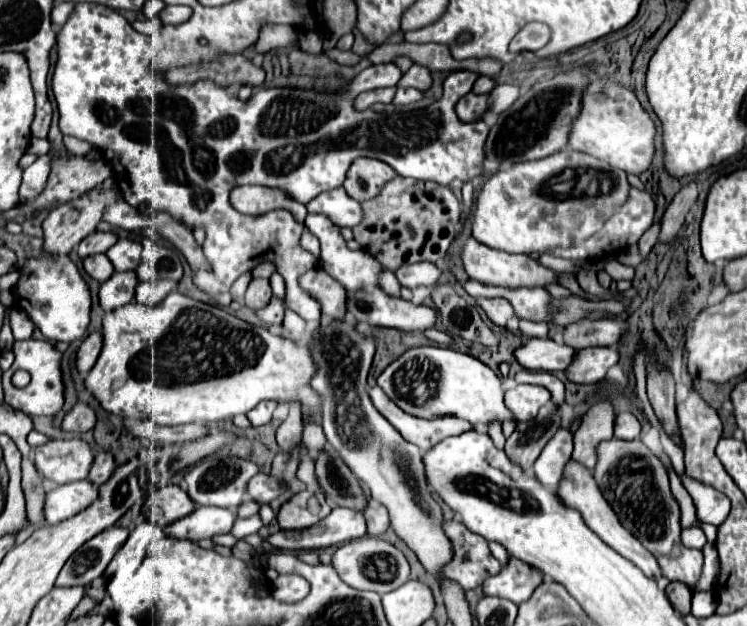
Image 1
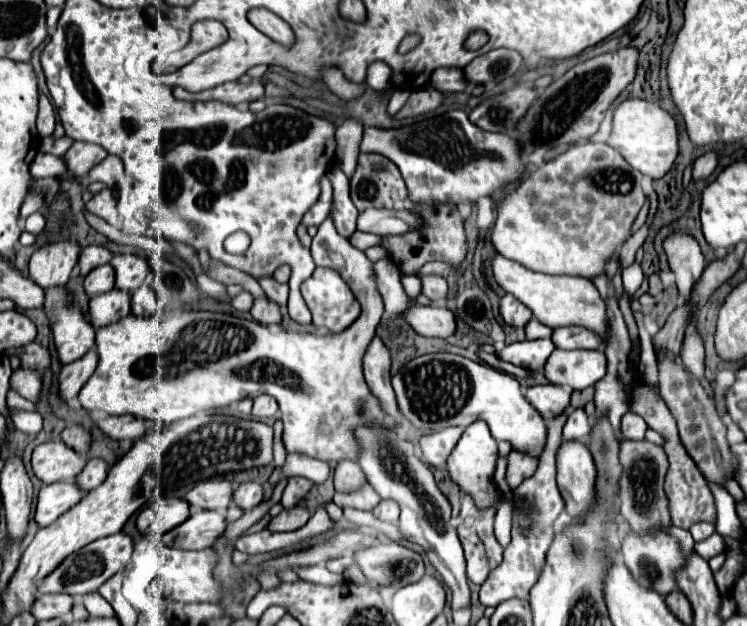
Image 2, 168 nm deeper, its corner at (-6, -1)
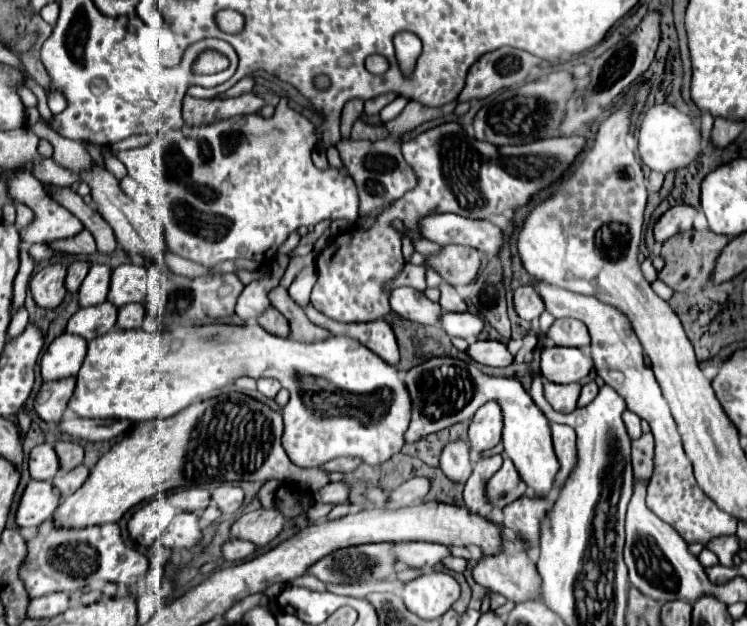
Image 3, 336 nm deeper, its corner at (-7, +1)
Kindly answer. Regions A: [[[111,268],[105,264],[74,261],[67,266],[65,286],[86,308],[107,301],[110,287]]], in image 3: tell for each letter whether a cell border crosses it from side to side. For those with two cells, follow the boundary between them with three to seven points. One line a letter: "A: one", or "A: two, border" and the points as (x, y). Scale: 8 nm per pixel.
A: two, border (90, 263), (83, 279), (75, 294)

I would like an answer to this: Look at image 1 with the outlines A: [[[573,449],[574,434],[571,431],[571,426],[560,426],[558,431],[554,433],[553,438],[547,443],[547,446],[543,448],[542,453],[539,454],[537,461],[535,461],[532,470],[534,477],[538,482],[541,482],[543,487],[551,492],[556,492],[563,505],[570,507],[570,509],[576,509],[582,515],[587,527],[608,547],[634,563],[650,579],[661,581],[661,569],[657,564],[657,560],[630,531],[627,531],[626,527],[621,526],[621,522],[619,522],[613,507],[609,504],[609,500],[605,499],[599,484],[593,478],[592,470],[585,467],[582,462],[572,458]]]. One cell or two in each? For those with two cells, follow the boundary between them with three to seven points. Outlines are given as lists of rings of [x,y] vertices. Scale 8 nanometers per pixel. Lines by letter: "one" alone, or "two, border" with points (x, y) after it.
A: two, border (571, 458), (564, 465), (555, 489), (556, 491)

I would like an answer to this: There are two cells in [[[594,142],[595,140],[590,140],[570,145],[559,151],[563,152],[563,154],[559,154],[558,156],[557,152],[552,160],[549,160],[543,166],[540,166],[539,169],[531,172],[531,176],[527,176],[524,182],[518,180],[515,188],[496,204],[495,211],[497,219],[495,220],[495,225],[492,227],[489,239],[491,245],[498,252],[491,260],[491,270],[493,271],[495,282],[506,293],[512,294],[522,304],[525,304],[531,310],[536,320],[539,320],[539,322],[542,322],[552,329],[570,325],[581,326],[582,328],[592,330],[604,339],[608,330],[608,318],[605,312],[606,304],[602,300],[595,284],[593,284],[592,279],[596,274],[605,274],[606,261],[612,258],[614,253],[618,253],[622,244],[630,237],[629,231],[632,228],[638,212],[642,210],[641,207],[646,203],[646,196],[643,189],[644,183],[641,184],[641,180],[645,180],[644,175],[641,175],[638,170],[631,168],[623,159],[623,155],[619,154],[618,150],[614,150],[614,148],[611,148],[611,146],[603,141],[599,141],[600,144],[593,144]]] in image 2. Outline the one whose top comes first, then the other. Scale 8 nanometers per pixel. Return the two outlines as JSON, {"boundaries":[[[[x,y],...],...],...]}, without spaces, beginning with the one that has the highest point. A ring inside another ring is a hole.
{"boundaries":[[[[582,141],[559,151],[552,160],[531,172],[524,182],[517,184],[509,194],[496,204],[495,225],[489,239],[499,254],[519,264],[551,275],[583,276],[593,279],[596,274],[605,274],[605,265],[622,244],[630,237],[630,229],[641,207],[646,203],[644,175],[631,168],[618,150],[603,141]]],[[[495,254],[491,260],[493,278],[506,293],[512,294],[525,304],[531,313],[550,328],[577,325],[587,328],[605,338],[608,330],[606,304],[592,279],[583,276],[551,275],[535,272],[502,254]]]]}

